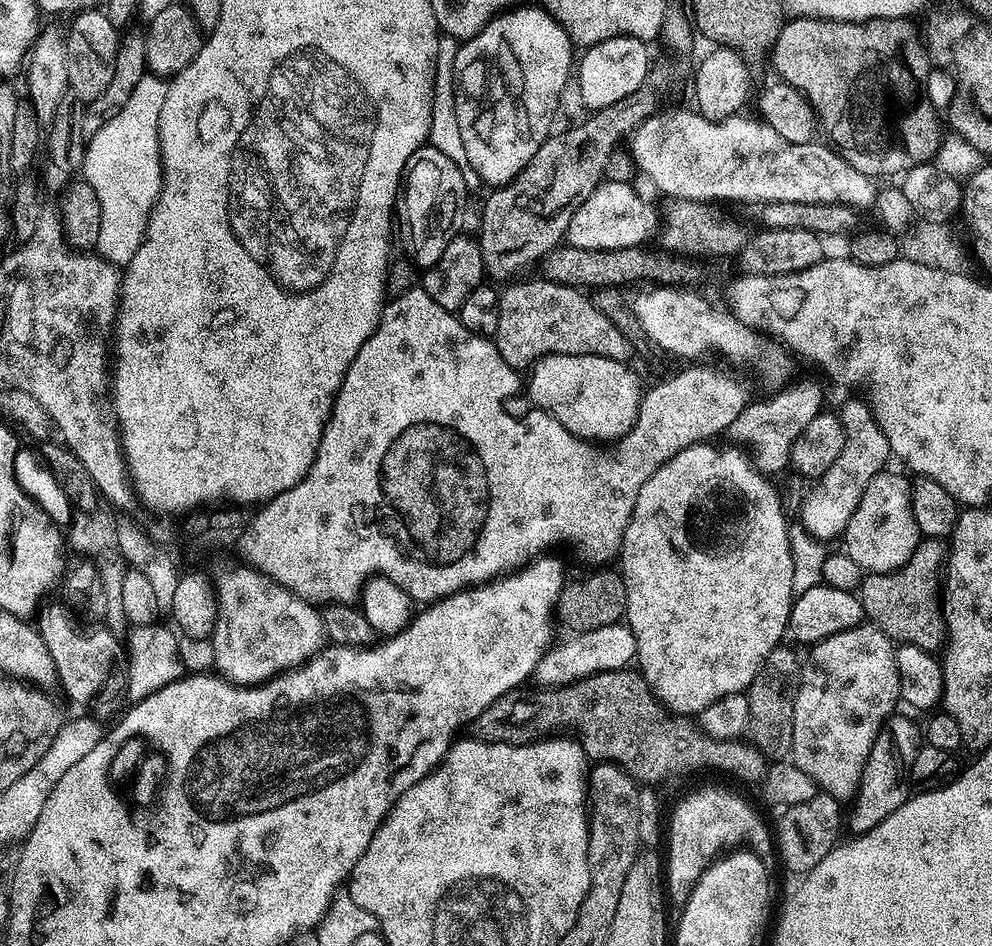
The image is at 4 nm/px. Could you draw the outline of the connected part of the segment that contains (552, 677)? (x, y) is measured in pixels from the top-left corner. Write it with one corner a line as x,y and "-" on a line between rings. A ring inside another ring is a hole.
617,622
569,637
569,640
564,640
561,644
553,643
535,668
534,680
540,684
548,684
549,689
575,685
577,680
585,680
595,672
624,670
635,661
636,639
627,623

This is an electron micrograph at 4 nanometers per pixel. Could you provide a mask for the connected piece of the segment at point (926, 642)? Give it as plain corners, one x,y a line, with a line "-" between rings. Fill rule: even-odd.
921,539
914,554
902,568
893,572
873,572
861,579
858,595
864,607
865,617
875,627
881,628
889,640
897,645
913,644
922,650
932,652
941,647
946,636
946,625
942,615
942,600
936,591
941,591
941,575
946,564
944,540

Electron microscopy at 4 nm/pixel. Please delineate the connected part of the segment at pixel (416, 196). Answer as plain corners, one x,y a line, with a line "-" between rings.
431,146
418,149
404,169
402,181
402,199
399,211
404,211
404,228
408,231
408,240
412,243
410,259
417,269
426,270
442,258
442,250
458,234
456,223
464,212
464,203
468,200
468,184
464,181
465,169
450,162
442,150

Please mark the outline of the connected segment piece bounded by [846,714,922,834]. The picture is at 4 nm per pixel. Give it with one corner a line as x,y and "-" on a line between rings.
893,714
888,717
880,733
876,735
874,746
868,755
866,766
862,770
860,789
854,797
852,818
847,819
848,824
853,828
853,833
863,834
869,832
878,822
890,818
898,806
908,801
910,788
907,783
900,784
900,779
905,779
906,773
911,769
918,750
922,747
922,728
919,723
915,724
908,716

